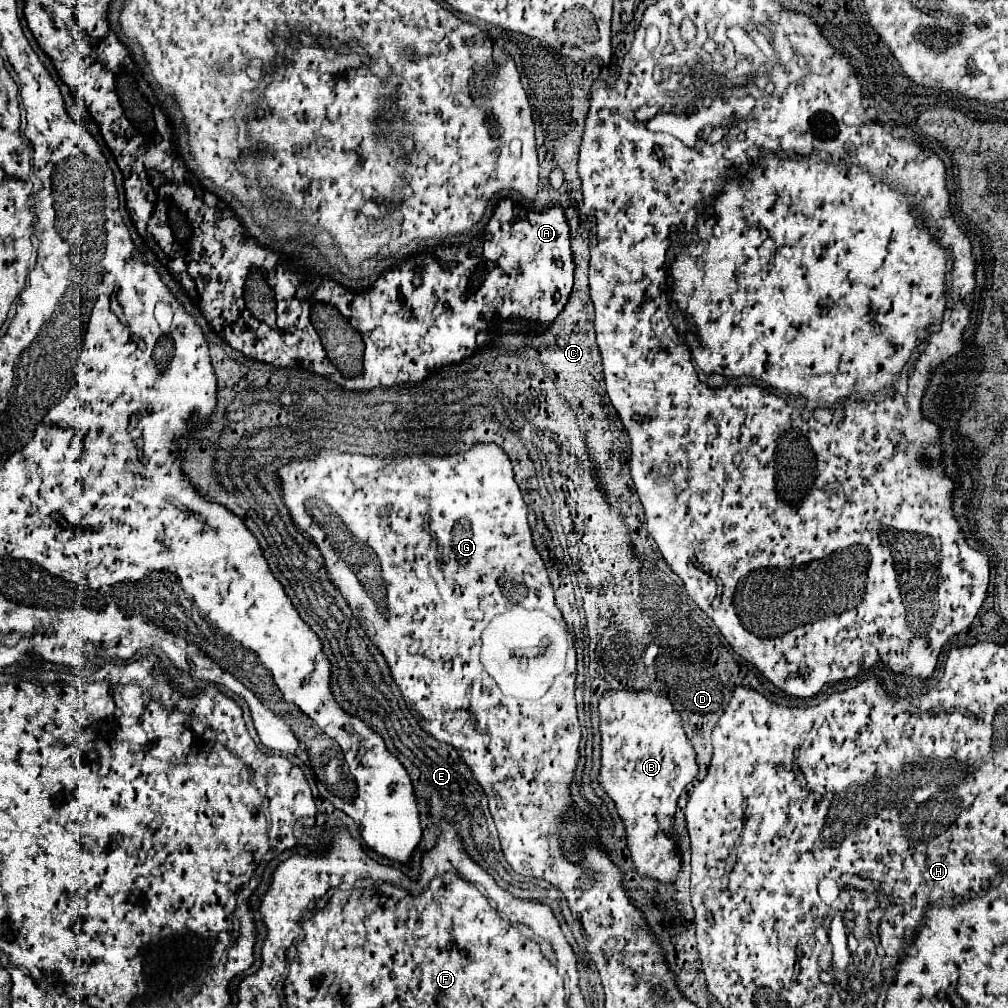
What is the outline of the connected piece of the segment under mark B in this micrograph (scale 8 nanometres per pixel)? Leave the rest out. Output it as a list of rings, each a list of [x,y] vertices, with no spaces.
[[[607,691],[599,699],[601,771],[597,783],[611,795],[627,831],[631,861],[641,877],[671,885],[681,867],[677,831],[673,827],[677,799],[697,773],[697,753],[683,731],[673,703],[653,691]]]

